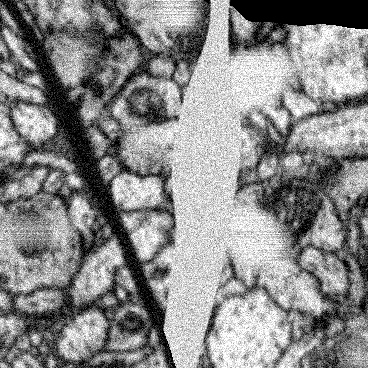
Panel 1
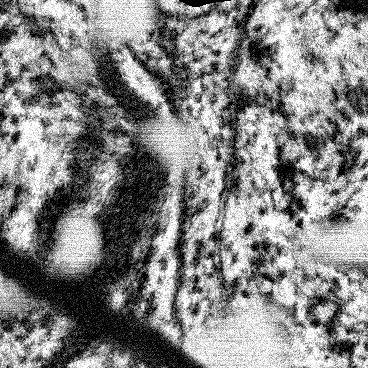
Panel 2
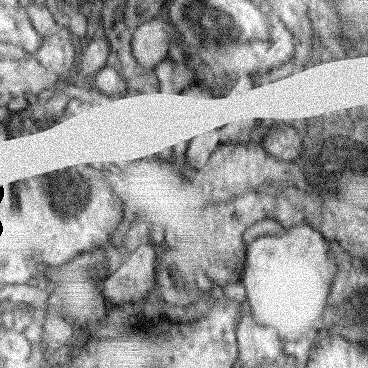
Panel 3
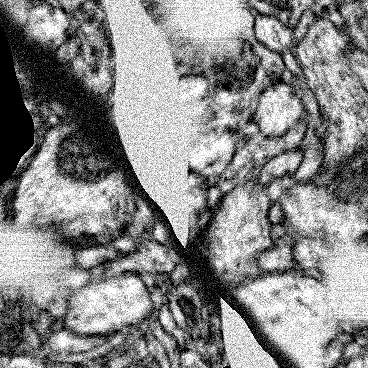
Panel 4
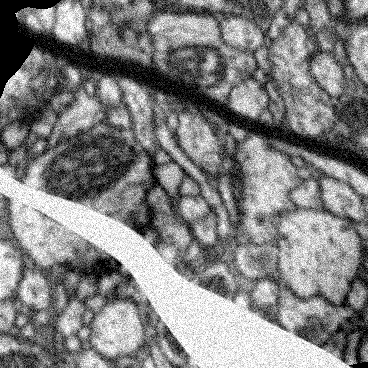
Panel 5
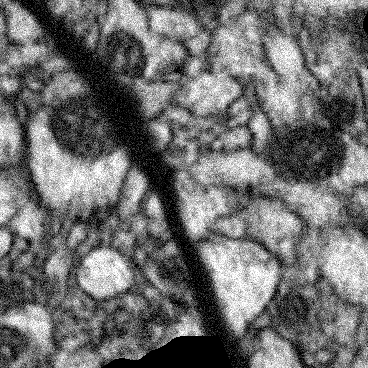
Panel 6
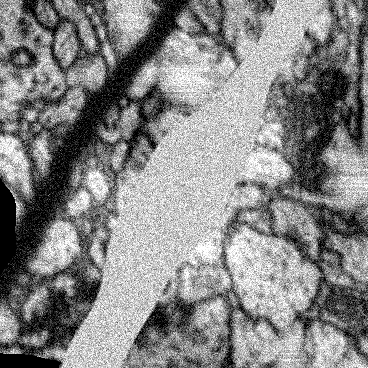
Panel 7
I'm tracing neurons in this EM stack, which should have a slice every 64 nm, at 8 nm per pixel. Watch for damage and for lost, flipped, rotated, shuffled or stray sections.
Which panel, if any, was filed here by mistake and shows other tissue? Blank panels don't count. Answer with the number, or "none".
2

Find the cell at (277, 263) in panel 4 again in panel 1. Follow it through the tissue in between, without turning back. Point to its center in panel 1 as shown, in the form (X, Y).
(233, 287)

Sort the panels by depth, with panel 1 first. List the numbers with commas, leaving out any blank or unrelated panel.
1, 3, 7, 6, 5, 4

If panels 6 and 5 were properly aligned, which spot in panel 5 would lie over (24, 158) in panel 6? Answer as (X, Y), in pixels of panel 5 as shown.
(9, 228)

